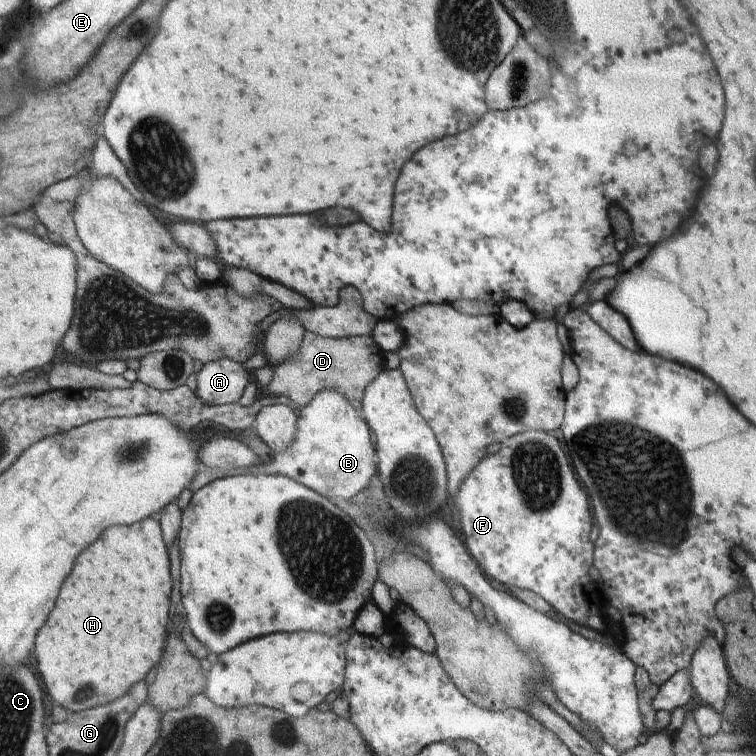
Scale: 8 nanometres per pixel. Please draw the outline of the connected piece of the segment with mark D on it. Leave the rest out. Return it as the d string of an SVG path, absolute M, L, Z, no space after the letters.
M306 330L301 340L300 352L295 358L274 368L273 381L265 392L286 396L299 406L309 402L323 390L339 390L348 396L355 410L363 409L363 398L369 384L384 368L384 350L374 341L371 333L360 337L326 337Z

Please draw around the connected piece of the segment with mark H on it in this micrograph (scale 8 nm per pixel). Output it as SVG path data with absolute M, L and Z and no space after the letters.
M158 517L105 530L99 542L77 558L73 574L61 588L61 598L57 598L57 610L53 610L49 626L37 636L37 664L53 700L72 713L92 710L115 702L129 694L131 686L145 680L147 674L163 661L161 658L164 659L173 588L169 550Z

